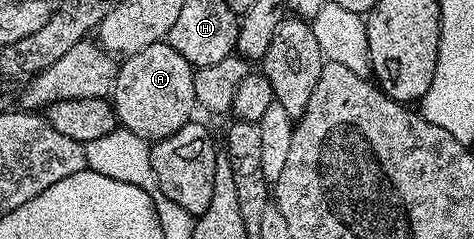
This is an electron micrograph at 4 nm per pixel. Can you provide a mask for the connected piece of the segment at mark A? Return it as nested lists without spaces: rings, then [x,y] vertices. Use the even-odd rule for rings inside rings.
[[[167,41],[150,44],[142,52],[127,55],[119,63],[114,87],[114,105],[119,125],[149,143],[178,132],[193,117],[194,67]]]

